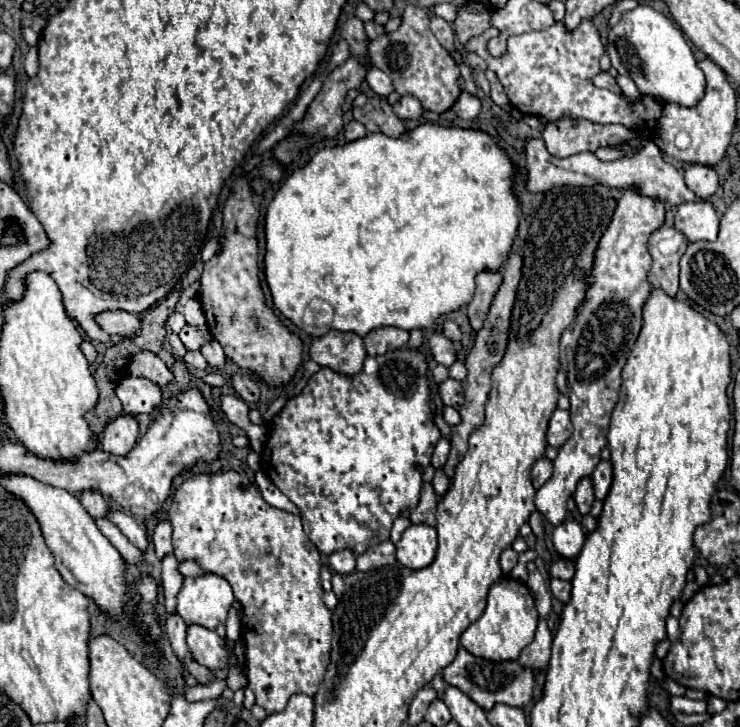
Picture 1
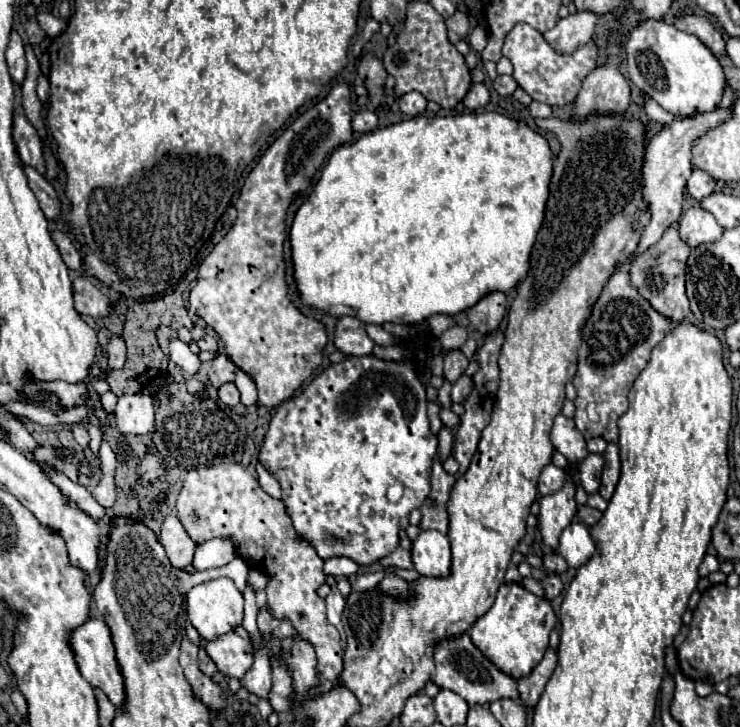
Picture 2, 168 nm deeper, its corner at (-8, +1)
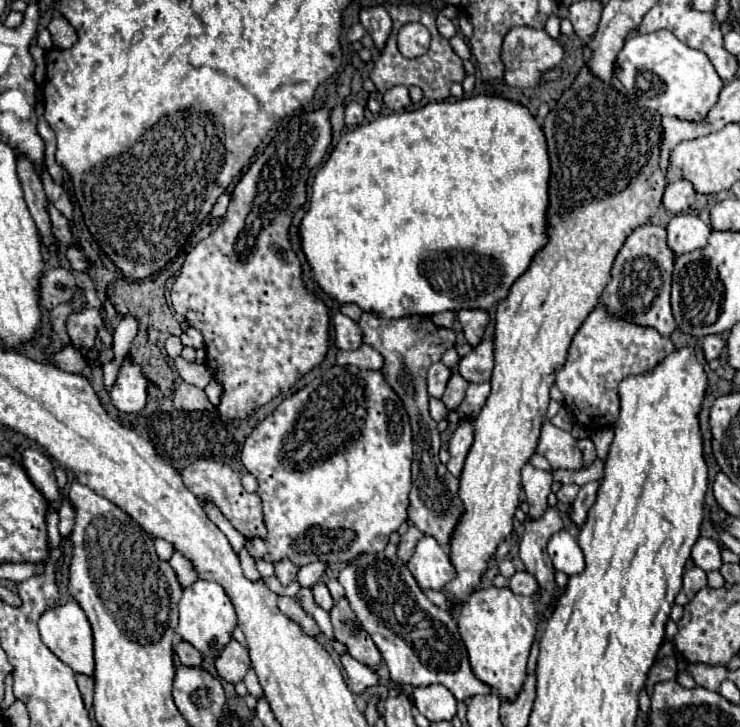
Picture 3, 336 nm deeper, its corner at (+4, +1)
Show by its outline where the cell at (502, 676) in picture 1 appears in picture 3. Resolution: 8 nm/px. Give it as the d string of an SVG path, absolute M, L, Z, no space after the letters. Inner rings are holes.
M388 543L382 553L358 555L340 571L338 581L344 587L346 599L356 611L362 627L382 651L382 657L394 681L408 683L412 687L428 687L440 683L448 687L458 701L492 693L492 687L480 681L468 663L468 651L460 639L456 619L448 611L428 601L428 597L422 593L416 579L408 571L406 563L396 557L394 543ZM368 569L374 571L374 577L380 585L380 595L376 597L368 595L368 591L364 591L362 587L362 577L366 577Z

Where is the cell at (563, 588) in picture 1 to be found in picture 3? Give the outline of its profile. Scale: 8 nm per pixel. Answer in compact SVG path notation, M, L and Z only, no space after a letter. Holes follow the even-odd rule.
M518 571L516 575L510 577L508 587L518 595L534 595L538 591L538 581L536 581L536 577L532 577L532 573Z

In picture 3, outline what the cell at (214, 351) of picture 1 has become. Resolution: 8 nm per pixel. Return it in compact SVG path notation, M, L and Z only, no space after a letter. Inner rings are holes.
M188 327L188 329L186 329L182 335L180 335L180 341L182 341L182 345L194 347L194 349L198 349L198 347L204 347L202 333L200 333L200 331L196 331L194 327Z

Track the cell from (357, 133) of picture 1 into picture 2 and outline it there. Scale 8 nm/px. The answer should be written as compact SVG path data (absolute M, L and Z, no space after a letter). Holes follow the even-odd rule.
M364 109L364 111L358 111L352 119L352 129L358 131L358 133L370 133L378 127L378 117L374 111L370 109Z

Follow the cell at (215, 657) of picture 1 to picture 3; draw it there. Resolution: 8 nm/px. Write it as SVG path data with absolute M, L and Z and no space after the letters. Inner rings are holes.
M230 641L228 645L224 645L222 653L218 655L218 659L214 661L218 675L228 681L228 683L238 683L244 679L246 669L250 665L250 657L248 657L248 649L244 645L240 645L238 641Z

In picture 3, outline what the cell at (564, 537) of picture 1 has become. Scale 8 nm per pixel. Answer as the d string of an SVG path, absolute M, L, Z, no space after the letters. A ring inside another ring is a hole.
M558 531L548 541L548 555L554 567L566 575L576 575L584 569L584 555L576 539L566 531Z

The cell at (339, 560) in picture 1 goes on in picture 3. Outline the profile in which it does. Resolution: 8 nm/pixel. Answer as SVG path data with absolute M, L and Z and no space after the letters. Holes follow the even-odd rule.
M322 561L304 565L304 567L300 567L300 571L298 571L298 583L300 583L302 587L312 587L312 585L316 585L316 583L320 581L320 577L326 573L326 569L328 569L328 565L322 563Z

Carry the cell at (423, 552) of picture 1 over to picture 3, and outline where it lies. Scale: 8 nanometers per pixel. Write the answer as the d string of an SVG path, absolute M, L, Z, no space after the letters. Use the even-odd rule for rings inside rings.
M424 535L418 541L408 561L408 569L422 589L434 589L434 591L444 591L444 585L456 577L448 553L434 537L428 535Z

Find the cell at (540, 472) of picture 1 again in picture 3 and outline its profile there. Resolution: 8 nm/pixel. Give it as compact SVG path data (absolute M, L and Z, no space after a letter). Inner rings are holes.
M530 463L524 465L522 469L522 487L524 487L524 495L526 495L526 503L530 505L530 517L540 517L548 503L548 495L550 495L550 485L552 485L552 473L550 471L542 471L532 467Z

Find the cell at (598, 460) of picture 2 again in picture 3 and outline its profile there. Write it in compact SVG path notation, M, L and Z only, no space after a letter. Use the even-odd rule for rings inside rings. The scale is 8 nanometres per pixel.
M580 439L578 441L578 447L582 451L582 457L584 457L584 467L588 467L594 459L596 459L596 449L594 449L594 443L590 439Z

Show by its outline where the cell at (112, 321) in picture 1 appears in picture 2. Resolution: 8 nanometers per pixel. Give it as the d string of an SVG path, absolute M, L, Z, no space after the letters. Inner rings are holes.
M84 275L74 277L72 293L74 293L74 309L78 313L86 313L92 317L104 317L110 311L108 297Z

